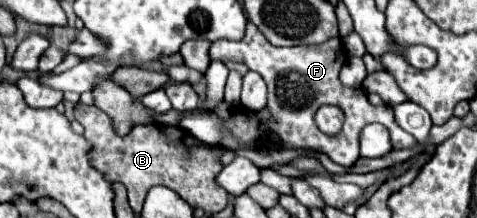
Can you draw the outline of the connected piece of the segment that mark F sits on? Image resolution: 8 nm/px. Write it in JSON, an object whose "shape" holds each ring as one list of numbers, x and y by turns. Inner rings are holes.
{"shape":[[248,23,246,35,242,41,224,41,224,39,216,41,210,45,210,57,218,59,218,61,226,61,226,59,238,61,238,63,244,63,248,69,260,73,268,85,268,105,262,113,232,111,232,117,228,121,222,121,216,115,212,115,212,121,210,121,210,113,186,117,180,123,180,127,186,129,188,133,196,135,198,139,204,139,204,143,220,143,218,125,222,123,242,143,258,143,260,147,264,147,268,133,276,133,288,145,314,147,314,149,324,151,332,161,336,161,340,165,352,165,358,159,362,129,370,123,382,123,390,131,392,149,408,149,408,147,416,145,416,139,410,133,406,133,402,127,396,125,394,113,388,105,374,107,368,103,366,93,362,89,342,87,342,83,338,81,338,73,346,61,346,55,342,51,342,41,338,37,328,39,322,45,276,47,256,29,254,23],[320,105,338,105,344,111,346,121,344,121,340,135,328,137,322,131,318,131,318,127,312,121,312,115,316,113,316,107,320,107]]}

